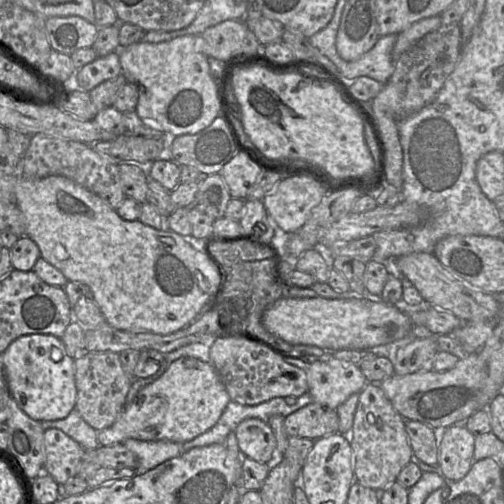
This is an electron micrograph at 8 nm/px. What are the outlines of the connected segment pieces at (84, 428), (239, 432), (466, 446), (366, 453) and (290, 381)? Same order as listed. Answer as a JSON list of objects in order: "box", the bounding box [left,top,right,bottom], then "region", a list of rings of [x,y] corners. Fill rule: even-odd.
[{"box":[41,408,100,451],"region":[[[75,408],[66,418],[42,421],[41,425],[45,430],[55,428],[63,431],[78,442],[86,451],[94,450],[100,446],[97,436],[98,431],[83,419],[79,411]]]},{"box":[234,418,277,464],"region":[[[257,418],[246,419],[236,427],[234,433],[244,457],[264,464],[277,460],[277,442],[268,422]]]},{"box":[437,426,475,481],"region":[[[452,426],[439,433],[437,466],[446,480],[458,481],[468,474],[475,462],[475,437],[465,426]]]},{"box":[343,383,415,490],"region":[[[368,383],[359,392],[359,401],[349,433],[343,434],[350,442],[355,482],[374,490],[382,490],[397,481],[400,471],[415,457],[405,430],[406,419],[393,407],[378,384]]]},{"box":[210,336,308,406],"region":[[[250,336],[217,337],[210,345],[210,358],[230,399],[238,404],[253,406],[273,398],[299,398],[308,393],[304,370],[287,363],[279,352]]]}]

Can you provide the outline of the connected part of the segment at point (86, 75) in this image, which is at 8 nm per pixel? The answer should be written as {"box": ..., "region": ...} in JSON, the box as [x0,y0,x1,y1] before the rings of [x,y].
{"box":[77,51,121,92],"region":[[[118,51],[104,57],[98,57],[93,62],[77,70],[77,81],[81,89],[89,92],[96,86],[121,75],[121,65]]]}

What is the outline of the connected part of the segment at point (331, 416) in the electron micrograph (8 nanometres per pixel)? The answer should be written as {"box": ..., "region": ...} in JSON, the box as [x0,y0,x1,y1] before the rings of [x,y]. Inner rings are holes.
{"box":[284,403,339,440],"region":[[[311,403],[285,417],[284,430],[288,437],[317,440],[338,433],[339,418],[336,409]]]}

